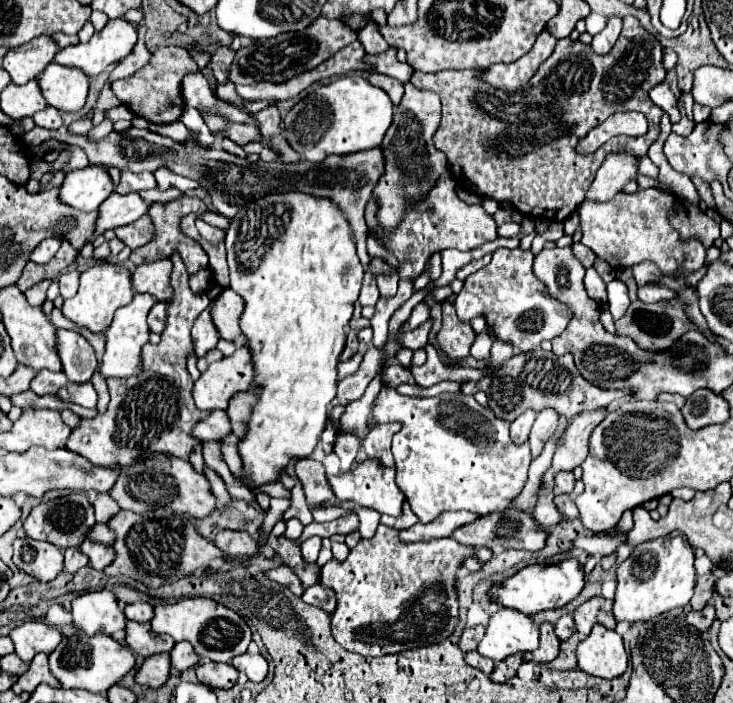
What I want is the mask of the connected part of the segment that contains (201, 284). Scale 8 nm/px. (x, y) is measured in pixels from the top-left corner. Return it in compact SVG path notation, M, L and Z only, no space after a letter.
M204 267L202 271L198 271L198 273L194 273L192 277L190 277L190 289L198 295L198 293L202 293L202 291L206 291L208 287L212 287L214 285L214 271L210 269L210 267Z

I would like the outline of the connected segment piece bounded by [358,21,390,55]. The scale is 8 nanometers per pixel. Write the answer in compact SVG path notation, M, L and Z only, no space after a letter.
M368 21L368 23L358 31L358 39L360 39L360 43L364 45L364 49L366 49L368 55L382 53L382 51L386 51L386 49L390 47L390 45L382 39L382 35L380 35L380 31L378 31L378 27L376 27L374 21Z

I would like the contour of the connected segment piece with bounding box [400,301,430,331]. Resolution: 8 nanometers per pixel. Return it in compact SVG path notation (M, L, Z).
M422 301L422 303L418 303L418 305L412 309L412 315L408 317L408 321L406 321L400 329L402 329L402 331L416 329L416 327L418 327L418 325L422 325L428 317L430 317L430 307Z

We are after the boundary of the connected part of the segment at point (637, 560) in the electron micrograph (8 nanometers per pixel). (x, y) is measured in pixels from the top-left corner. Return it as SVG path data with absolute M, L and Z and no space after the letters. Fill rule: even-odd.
M670 533L666 537L640 543L632 549L630 557L618 565L618 589L612 613L616 621L648 621L656 615L688 605L694 595L694 587L694 547L690 547L682 535Z

